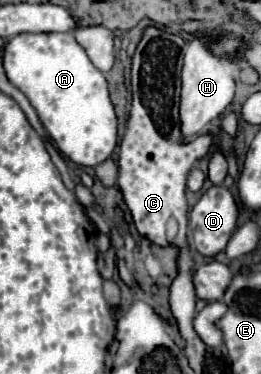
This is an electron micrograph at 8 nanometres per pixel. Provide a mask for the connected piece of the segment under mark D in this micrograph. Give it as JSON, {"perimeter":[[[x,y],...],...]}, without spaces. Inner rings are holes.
{"perimeter":[[[212,185],[190,211],[192,247],[202,255],[224,251],[238,221],[238,205],[224,185]]]}

